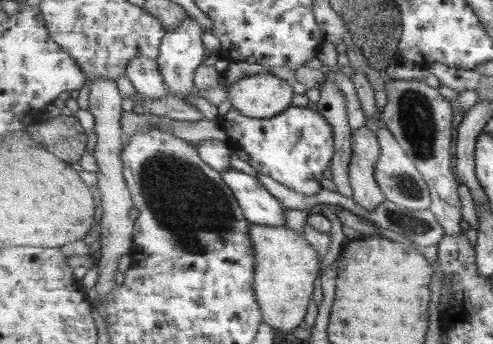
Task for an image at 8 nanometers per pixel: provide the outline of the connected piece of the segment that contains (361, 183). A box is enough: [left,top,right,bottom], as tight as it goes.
[349,125,387,212]

